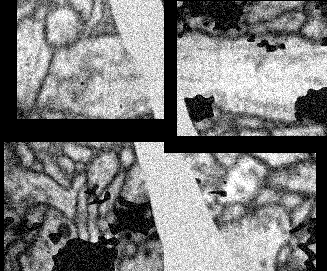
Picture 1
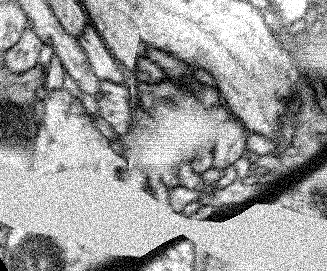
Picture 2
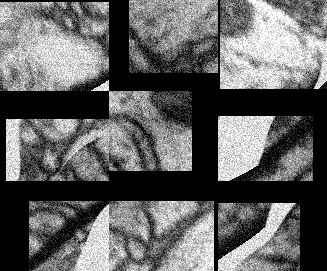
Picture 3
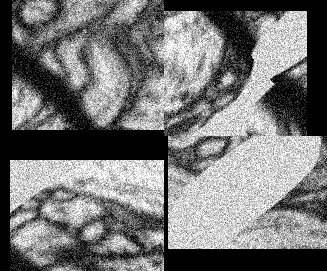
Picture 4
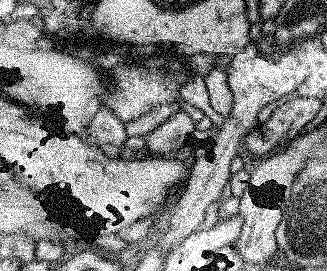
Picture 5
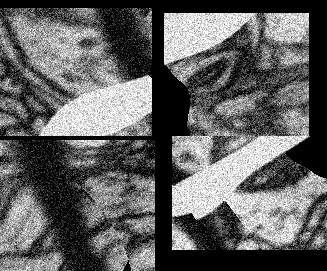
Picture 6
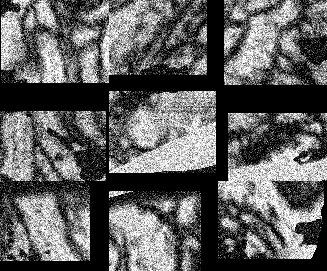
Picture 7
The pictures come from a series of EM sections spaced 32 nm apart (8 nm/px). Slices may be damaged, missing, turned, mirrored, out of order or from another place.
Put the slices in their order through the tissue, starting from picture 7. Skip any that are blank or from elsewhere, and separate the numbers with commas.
7, 6, 5, 4, 3, 2, 1

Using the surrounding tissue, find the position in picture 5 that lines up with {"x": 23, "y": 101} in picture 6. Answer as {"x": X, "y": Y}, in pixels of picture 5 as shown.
{"x": 20, "y": 234}

